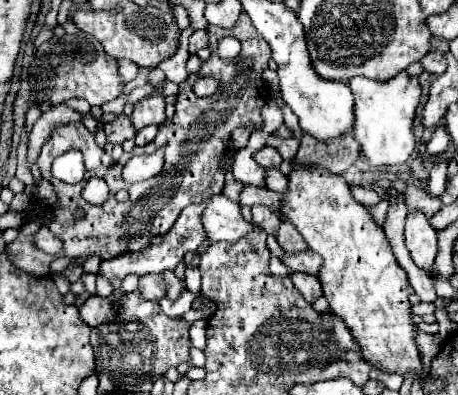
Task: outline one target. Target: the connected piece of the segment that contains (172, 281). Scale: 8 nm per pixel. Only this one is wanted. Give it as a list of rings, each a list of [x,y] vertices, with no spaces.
[[[165,270],[163,276],[165,276],[166,296],[173,300],[177,299],[185,288],[184,282],[179,280],[171,270]]]

